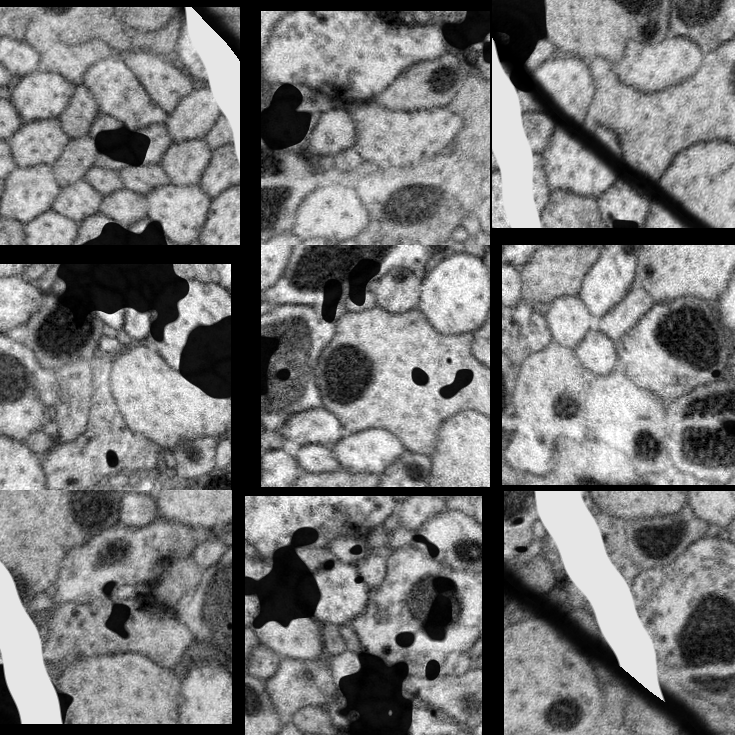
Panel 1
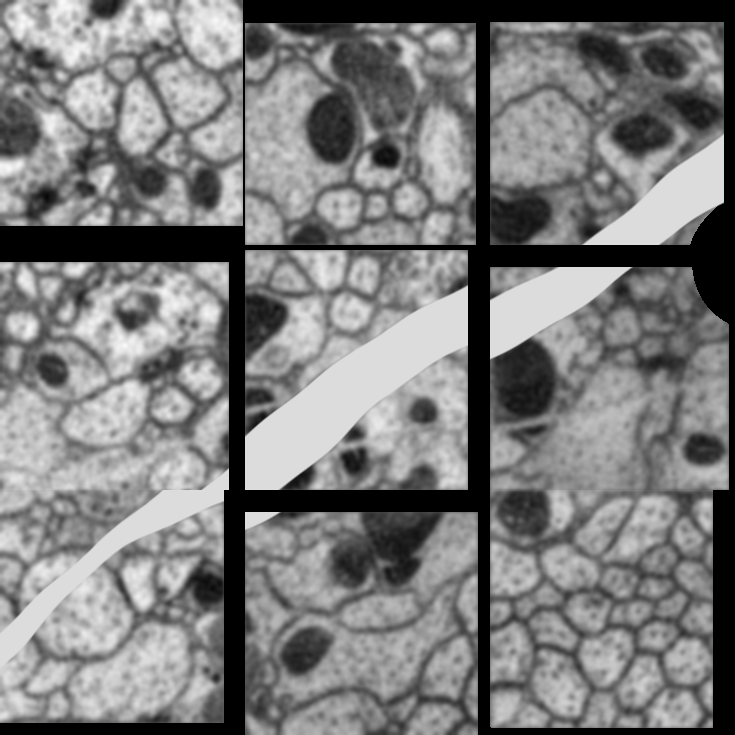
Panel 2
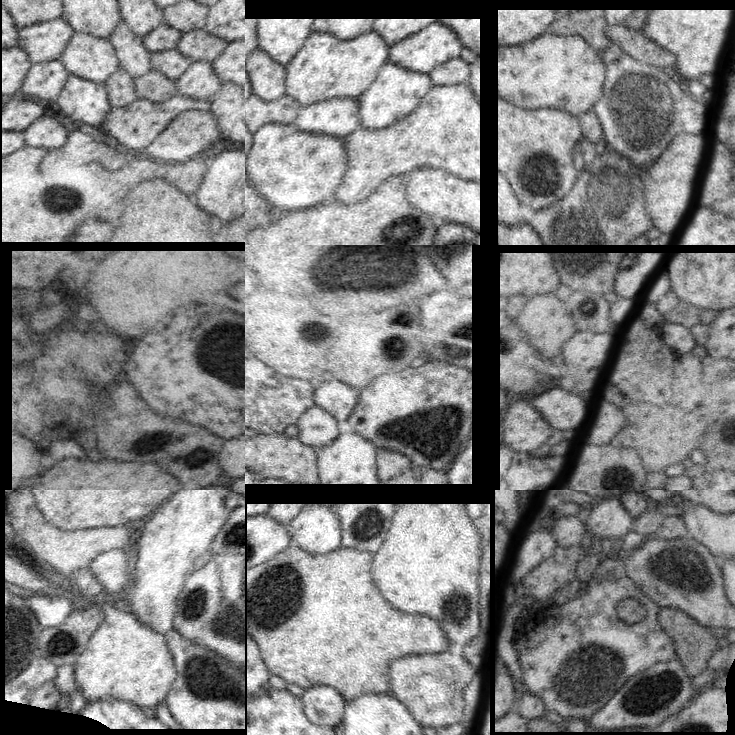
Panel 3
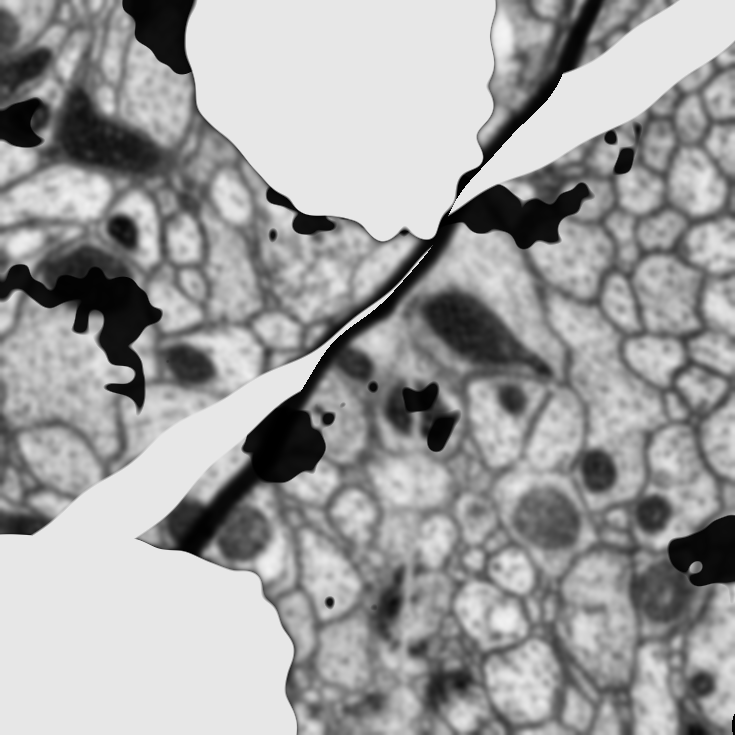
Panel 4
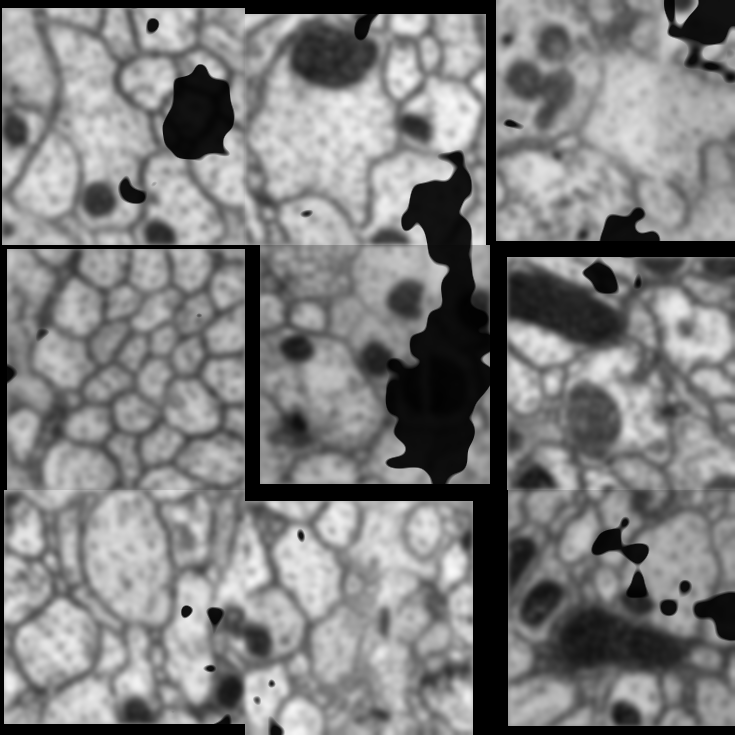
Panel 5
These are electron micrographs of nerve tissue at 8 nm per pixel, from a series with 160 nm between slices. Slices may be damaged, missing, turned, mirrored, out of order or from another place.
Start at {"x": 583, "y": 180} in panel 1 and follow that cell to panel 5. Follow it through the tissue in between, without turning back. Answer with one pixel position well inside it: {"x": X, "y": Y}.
{"x": 168, "y": 19}

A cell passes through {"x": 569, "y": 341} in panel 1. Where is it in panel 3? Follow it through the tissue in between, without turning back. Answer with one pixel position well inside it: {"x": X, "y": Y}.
{"x": 318, "y": 428}

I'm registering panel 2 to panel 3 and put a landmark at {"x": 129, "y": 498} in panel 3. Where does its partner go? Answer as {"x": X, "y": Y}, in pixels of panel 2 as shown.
{"x": 504, "y": 128}

